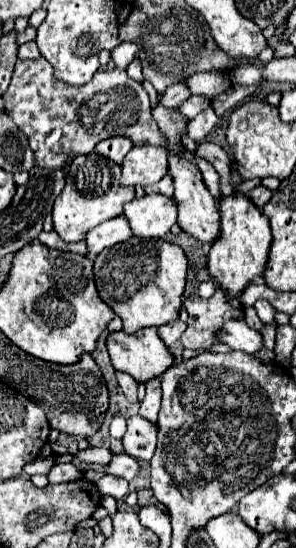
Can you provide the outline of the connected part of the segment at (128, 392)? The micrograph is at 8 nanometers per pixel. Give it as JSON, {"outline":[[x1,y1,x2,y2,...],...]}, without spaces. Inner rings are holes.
{"outline":[[116,373,116,381,118,381,118,387,122,389,124,397,126,397,130,403,136,403,136,401,138,401,138,399,136,399,136,393,138,393,136,381,134,381,130,375,126,375,126,373]]}

